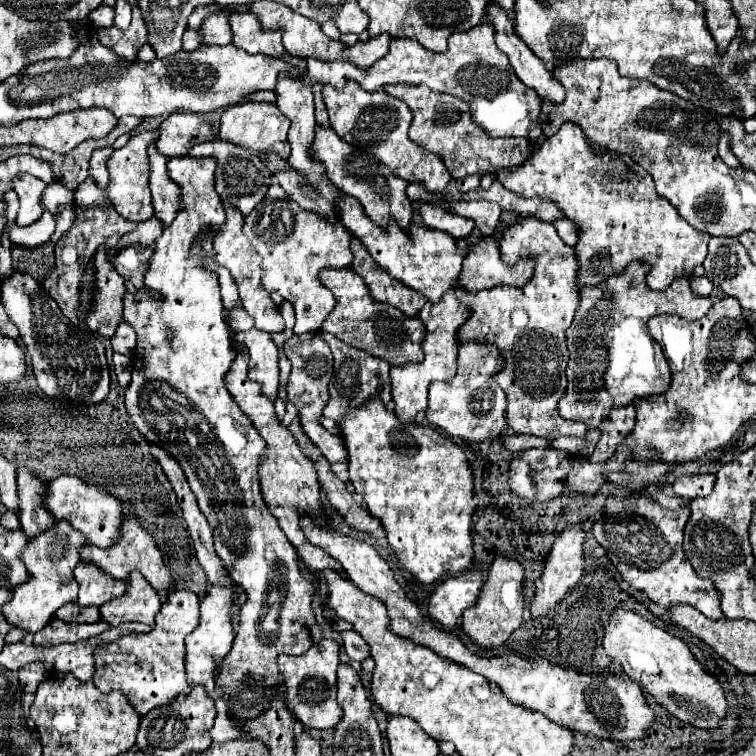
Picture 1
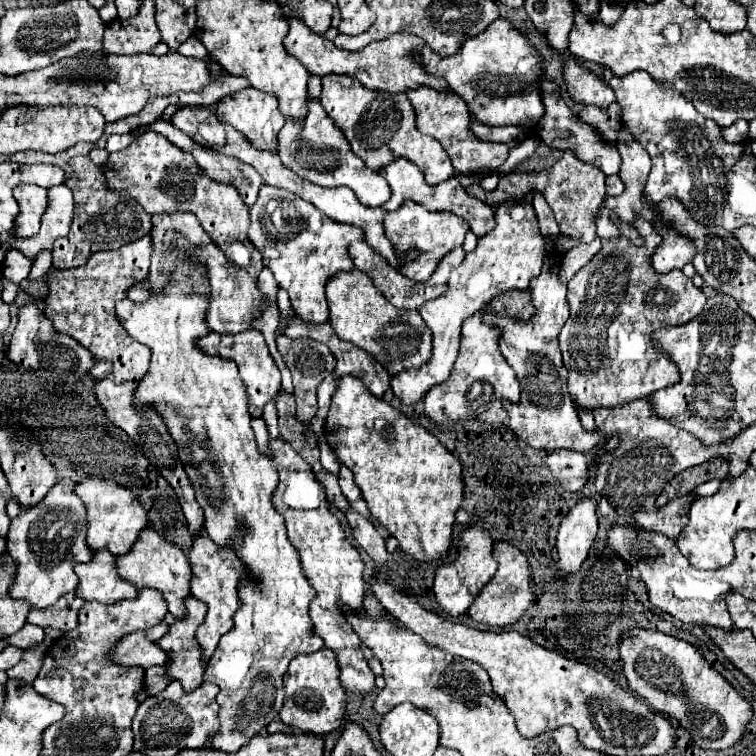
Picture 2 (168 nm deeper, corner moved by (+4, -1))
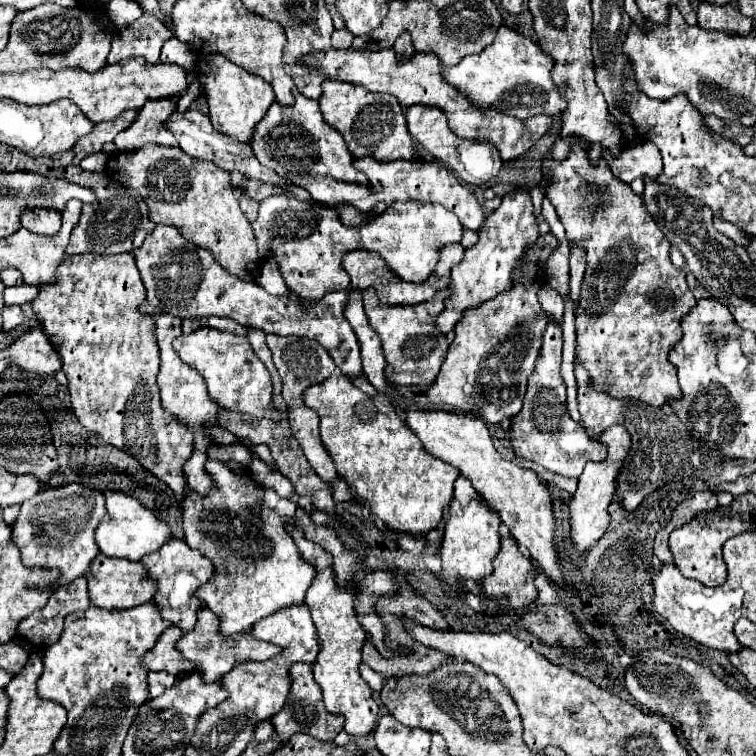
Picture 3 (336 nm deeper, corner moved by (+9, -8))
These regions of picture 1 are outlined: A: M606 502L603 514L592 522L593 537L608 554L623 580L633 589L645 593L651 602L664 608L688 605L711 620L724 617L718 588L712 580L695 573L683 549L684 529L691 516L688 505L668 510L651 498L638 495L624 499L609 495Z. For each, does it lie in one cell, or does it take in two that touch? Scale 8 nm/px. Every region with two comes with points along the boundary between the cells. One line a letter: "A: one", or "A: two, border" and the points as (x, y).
A: one

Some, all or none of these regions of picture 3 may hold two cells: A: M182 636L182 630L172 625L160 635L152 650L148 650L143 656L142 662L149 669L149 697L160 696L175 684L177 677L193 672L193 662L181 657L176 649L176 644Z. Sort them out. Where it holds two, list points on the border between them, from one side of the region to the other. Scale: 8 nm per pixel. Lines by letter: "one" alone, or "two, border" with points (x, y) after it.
A: two, border (149, 671), (168, 671), (176, 677)

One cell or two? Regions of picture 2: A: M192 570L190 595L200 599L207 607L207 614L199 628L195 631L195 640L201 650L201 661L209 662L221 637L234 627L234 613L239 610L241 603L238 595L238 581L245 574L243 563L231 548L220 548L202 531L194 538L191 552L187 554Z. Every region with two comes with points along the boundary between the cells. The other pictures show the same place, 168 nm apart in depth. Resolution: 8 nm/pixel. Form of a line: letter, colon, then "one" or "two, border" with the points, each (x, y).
A: one

